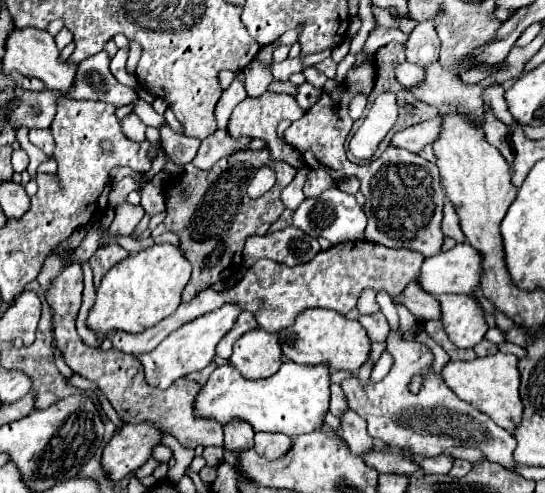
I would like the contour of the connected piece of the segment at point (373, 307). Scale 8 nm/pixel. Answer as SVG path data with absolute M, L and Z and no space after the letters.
M365 289L358 299L357 309L362 315L370 315L370 313L378 313L380 307L376 302L377 293L372 289Z

